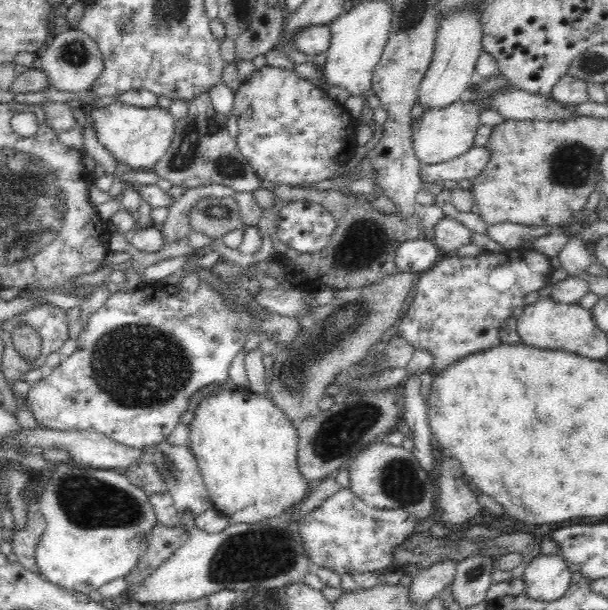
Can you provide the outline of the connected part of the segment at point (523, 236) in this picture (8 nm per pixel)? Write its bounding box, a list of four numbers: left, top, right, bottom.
[487,222,555,250]

